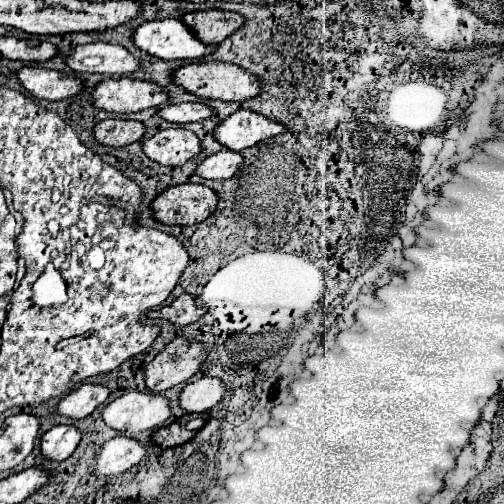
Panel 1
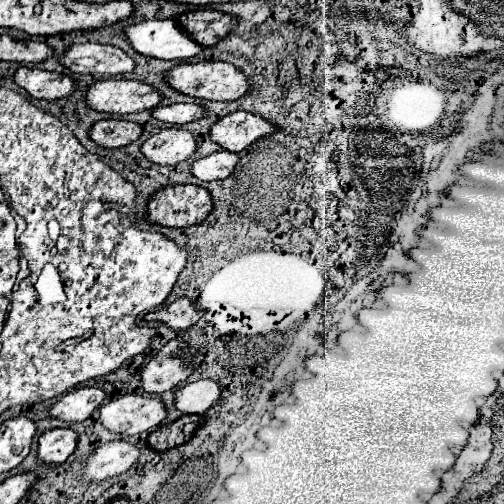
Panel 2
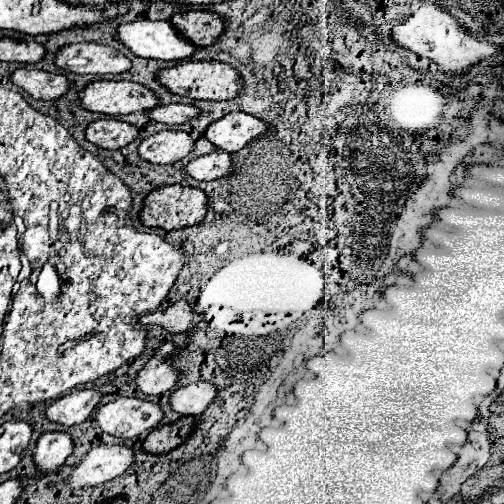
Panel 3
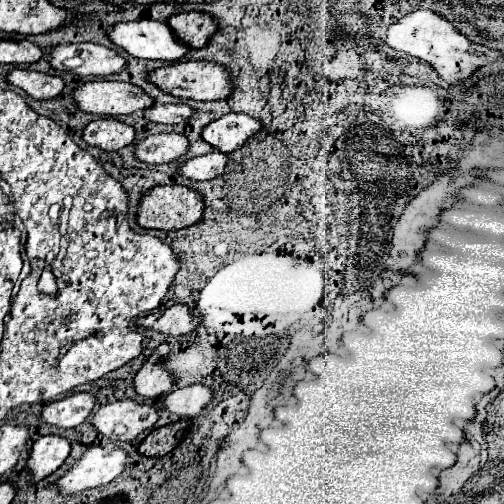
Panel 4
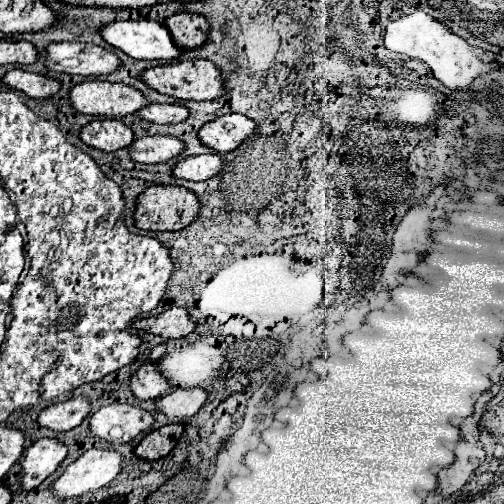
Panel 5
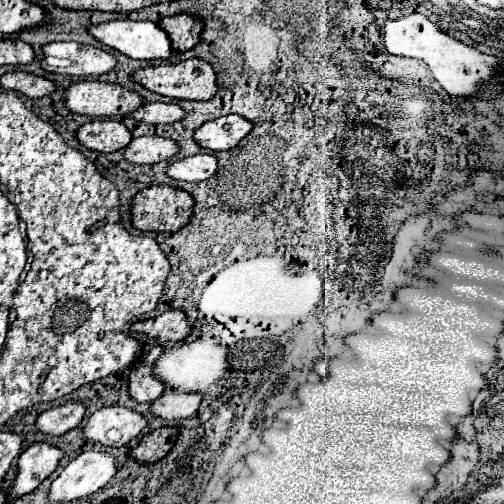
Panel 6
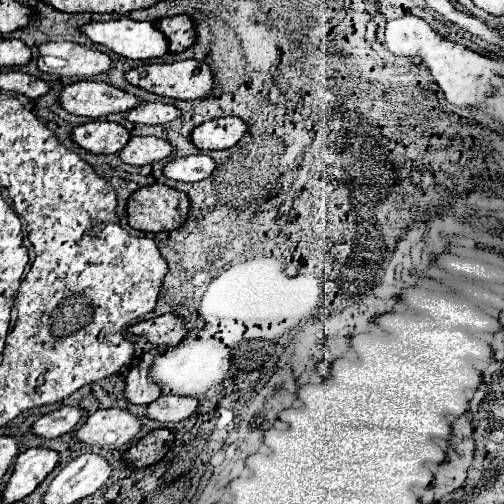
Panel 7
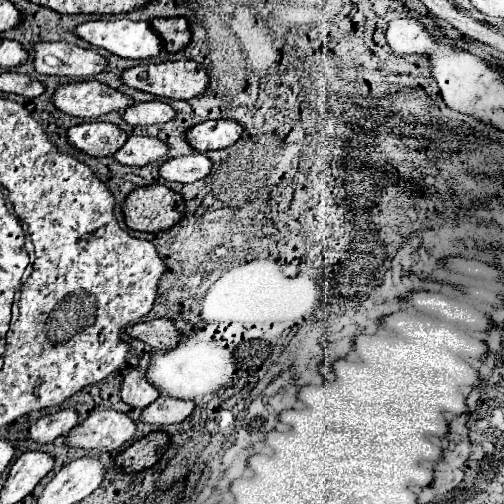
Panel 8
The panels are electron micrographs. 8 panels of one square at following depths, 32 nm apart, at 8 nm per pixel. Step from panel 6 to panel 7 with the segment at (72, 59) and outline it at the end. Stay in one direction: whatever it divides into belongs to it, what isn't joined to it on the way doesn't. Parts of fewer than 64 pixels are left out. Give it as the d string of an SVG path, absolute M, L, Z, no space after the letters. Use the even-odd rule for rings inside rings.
M72 42L40 44L40 72L58 76L98 76L112 68L112 58L106 52Z

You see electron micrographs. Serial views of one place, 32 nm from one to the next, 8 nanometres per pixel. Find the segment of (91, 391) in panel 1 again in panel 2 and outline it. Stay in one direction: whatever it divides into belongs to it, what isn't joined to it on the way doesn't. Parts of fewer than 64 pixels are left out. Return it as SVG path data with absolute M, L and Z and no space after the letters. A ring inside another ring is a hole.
M84 386L84 388L76 388L72 392L68 392L66 396L62 396L52 408L50 408L50 416L62 418L66 422L82 422L86 420L96 406L100 406L106 398L106 390L98 388L98 386Z

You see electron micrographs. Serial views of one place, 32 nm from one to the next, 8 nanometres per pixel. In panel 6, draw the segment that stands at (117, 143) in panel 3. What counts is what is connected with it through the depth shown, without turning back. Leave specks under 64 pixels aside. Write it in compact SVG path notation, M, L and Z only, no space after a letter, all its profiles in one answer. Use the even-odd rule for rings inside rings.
M92 120L78 128L78 140L98 152L116 152L126 148L132 132L118 120Z

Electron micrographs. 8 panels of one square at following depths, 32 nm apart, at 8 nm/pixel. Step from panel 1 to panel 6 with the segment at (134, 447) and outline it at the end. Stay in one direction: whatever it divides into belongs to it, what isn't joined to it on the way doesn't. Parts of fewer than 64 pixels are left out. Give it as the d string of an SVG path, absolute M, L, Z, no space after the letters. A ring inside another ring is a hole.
M88 450L72 460L50 486L52 502L70 502L104 488L118 472L118 458L110 452Z

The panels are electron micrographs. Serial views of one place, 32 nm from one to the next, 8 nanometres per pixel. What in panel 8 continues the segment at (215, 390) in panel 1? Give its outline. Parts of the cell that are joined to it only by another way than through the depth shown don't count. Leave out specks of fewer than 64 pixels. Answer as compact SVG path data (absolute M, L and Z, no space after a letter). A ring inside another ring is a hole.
M160 396L142 410L142 420L156 426L178 424L192 414L194 406L196 404L192 400L176 400L172 396Z

